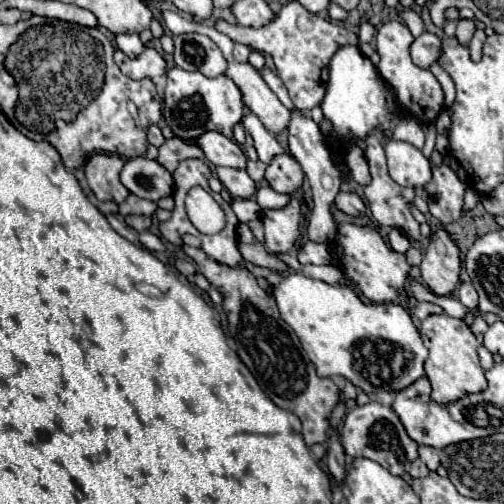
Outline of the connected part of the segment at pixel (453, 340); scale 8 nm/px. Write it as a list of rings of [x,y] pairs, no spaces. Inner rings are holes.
[[[432,314],[420,322],[420,336],[424,346],[428,348],[428,358],[424,362],[426,378],[432,384],[432,400],[440,404],[456,402],[468,394],[476,394],[486,388],[484,370],[478,362],[478,340],[474,338],[472,330],[456,318],[446,314]]]

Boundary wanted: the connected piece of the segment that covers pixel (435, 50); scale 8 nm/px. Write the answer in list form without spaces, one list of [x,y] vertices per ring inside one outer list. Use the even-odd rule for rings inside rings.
[[[424,32],[420,34],[420,38],[414,38],[412,46],[410,46],[410,58],[414,64],[428,68],[432,62],[436,62],[440,56],[440,38]]]

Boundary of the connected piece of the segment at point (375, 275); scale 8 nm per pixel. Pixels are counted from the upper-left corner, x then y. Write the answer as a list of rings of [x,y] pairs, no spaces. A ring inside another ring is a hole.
[[[338,224],[338,234],[334,238],[334,244],[342,250],[342,268],[344,274],[350,282],[358,284],[358,288],[362,290],[362,294],[368,300],[380,302],[380,300],[394,300],[398,296],[398,288],[400,284],[406,282],[408,272],[410,272],[410,264],[406,260],[406,254],[398,254],[394,250],[390,250],[382,236],[378,232],[374,232],[372,228],[366,226],[354,226],[354,224]]]

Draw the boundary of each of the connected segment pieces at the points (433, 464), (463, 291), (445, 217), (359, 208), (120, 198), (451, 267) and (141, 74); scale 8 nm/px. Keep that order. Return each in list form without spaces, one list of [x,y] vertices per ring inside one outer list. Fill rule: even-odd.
[[[420,446],[418,448],[420,452],[420,460],[430,468],[430,470],[436,470],[440,466],[440,458],[438,458],[438,450],[432,448],[432,446]]]
[[[462,282],[458,300],[460,300],[464,306],[468,306],[468,308],[476,308],[476,306],[478,306],[478,294],[476,294],[472,282]]]
[[[438,166],[432,170],[432,180],[424,186],[426,202],[432,212],[442,224],[456,222],[462,214],[466,182],[462,182],[456,172],[448,166]]]
[[[340,192],[340,194],[336,196],[336,206],[338,206],[344,214],[354,216],[354,218],[364,216],[366,210],[368,210],[366,204],[364,204],[364,200],[362,200],[360,196],[356,196],[356,194],[350,194],[350,192]]]
[[[94,154],[86,162],[86,178],[96,194],[98,200],[114,200],[114,202],[124,202],[126,196],[130,194],[128,188],[120,182],[120,170],[124,166],[124,160],[116,154]]]
[[[446,230],[430,236],[424,260],[420,264],[424,284],[438,296],[448,296],[460,280],[460,250]]]
[[[146,48],[140,56],[136,58],[128,58],[122,50],[116,50],[114,52],[114,60],[118,64],[118,68],[134,78],[134,80],[140,80],[140,78],[154,78],[154,76],[162,76],[166,74],[166,62],[164,58],[154,50],[154,48]]]

